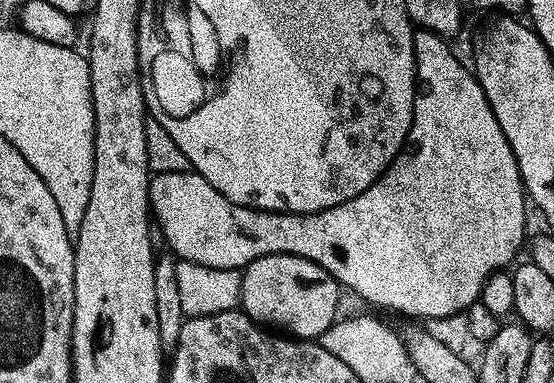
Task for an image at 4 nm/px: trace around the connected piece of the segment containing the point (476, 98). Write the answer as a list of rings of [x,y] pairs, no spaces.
[[[417,30],[413,33],[413,67],[415,69],[415,91],[413,94],[413,121],[409,138],[404,148],[397,153],[393,163],[382,172],[381,177],[370,188],[363,190],[355,198],[343,202],[339,206],[324,208],[322,212],[302,214],[299,212],[264,212],[262,208],[248,208],[231,202],[207,178],[203,178],[198,172],[186,170],[184,172],[158,171],[149,182],[149,207],[152,219],[161,227],[161,236],[169,243],[168,251],[178,261],[190,260],[199,266],[211,266],[212,268],[244,269],[255,258],[267,254],[291,254],[302,256],[311,262],[315,262],[323,270],[327,270],[334,276],[342,289],[354,292],[362,296],[369,304],[377,308],[390,308],[393,312],[402,312],[405,316],[421,316],[428,318],[432,312],[440,316],[464,313],[473,304],[478,303],[481,287],[485,281],[495,272],[502,271],[506,266],[512,265],[518,259],[517,251],[526,243],[525,224],[521,219],[525,216],[525,204],[527,208],[527,193],[525,184],[519,174],[519,166],[515,162],[515,154],[503,134],[499,130],[499,122],[487,102],[487,98],[481,89],[481,83],[476,75],[468,67],[461,65],[461,60],[449,49],[450,41],[444,36],[436,36],[433,32]]]

